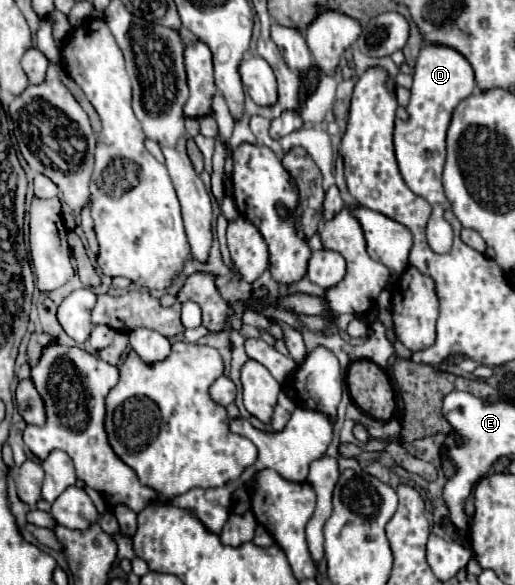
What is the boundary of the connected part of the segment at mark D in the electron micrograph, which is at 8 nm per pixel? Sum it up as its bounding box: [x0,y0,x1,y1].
[395,46,475,252]

